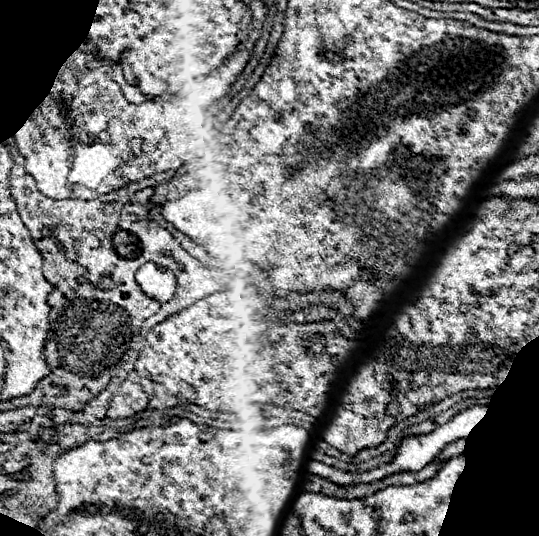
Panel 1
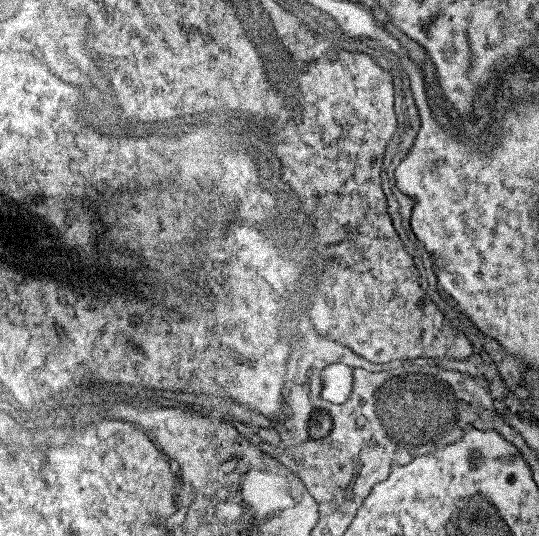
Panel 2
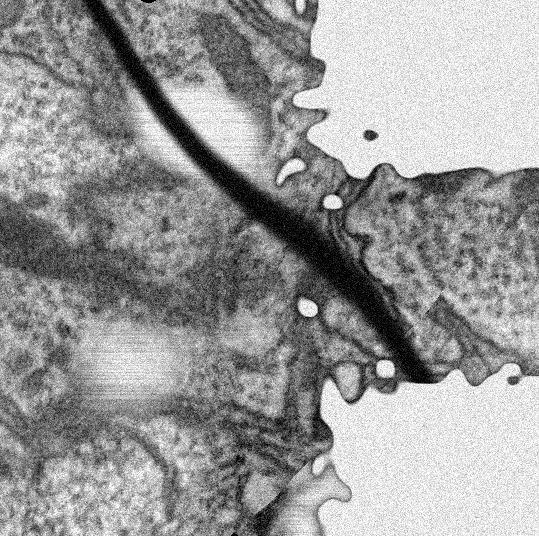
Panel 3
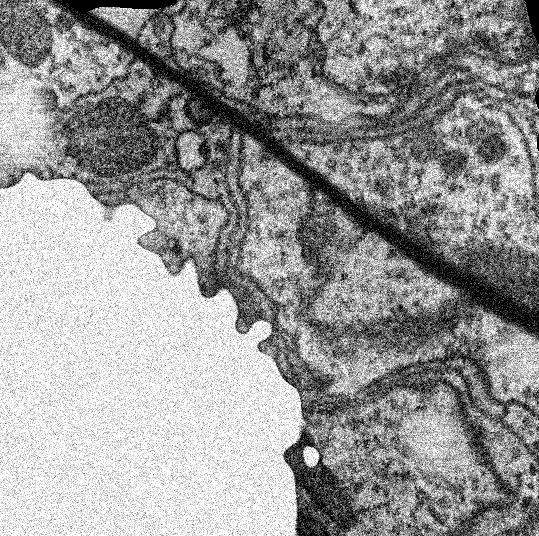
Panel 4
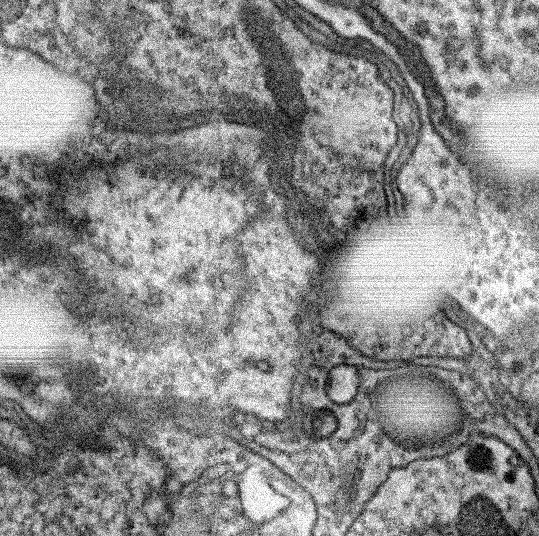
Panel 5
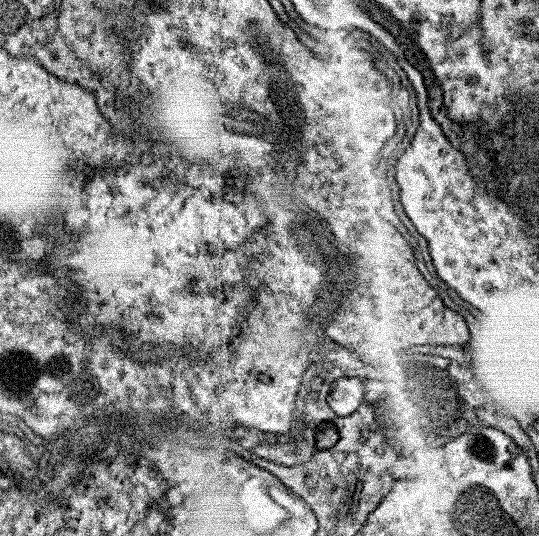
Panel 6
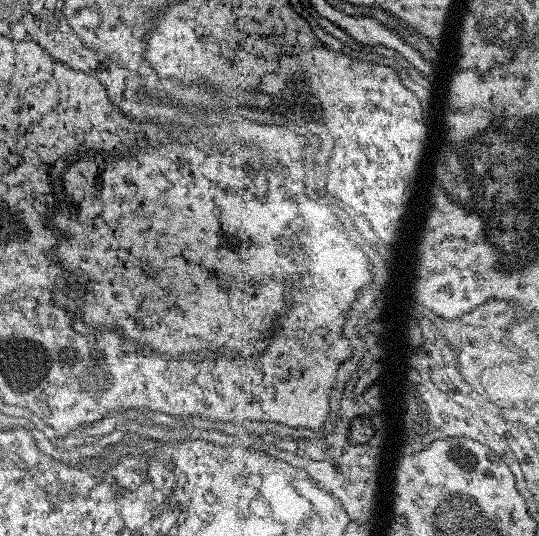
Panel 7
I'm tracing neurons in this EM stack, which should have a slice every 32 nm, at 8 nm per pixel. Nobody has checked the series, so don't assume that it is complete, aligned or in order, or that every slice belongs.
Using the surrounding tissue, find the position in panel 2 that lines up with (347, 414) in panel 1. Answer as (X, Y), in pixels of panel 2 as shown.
(359, 92)

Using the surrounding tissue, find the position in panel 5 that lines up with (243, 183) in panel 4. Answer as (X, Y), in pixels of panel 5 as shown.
(293, 343)

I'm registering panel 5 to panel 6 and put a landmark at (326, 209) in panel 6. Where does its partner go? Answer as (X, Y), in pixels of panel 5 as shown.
(324, 197)

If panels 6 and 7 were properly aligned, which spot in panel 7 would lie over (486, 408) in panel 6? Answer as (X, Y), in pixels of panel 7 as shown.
(453, 414)

